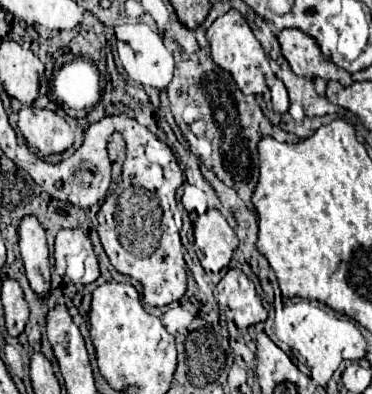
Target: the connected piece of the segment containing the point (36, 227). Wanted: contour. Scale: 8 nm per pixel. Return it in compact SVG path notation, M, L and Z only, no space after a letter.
M26 214L18 226L20 254L26 268L26 278L36 294L46 294L50 290L50 264L48 264L48 244L46 232L34 214Z

